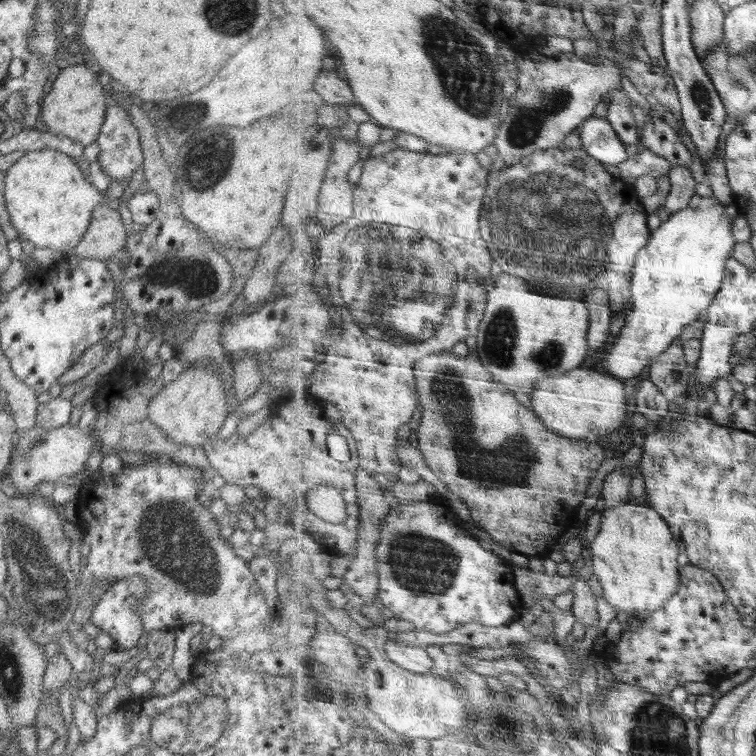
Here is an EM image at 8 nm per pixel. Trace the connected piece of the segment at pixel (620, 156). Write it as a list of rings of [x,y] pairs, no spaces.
[[[590,117],[580,126],[583,148],[603,163],[620,166],[631,158],[627,143],[608,118]]]

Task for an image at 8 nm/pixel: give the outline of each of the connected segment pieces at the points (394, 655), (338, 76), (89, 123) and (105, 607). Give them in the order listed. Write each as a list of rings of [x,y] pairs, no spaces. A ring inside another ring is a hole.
[[[390,637],[385,644],[388,656],[402,668],[418,674],[429,674],[434,668],[434,658],[422,646],[410,646]]]
[[[328,68],[320,82],[316,82],[316,92],[320,92],[324,98],[333,105],[347,105],[358,102],[354,89],[348,79],[338,69]]]
[[[82,64],[61,68],[52,90],[45,93],[41,101],[42,120],[51,133],[70,137],[83,147],[92,144],[98,138],[104,123],[107,97],[102,84],[94,78],[94,74]]]
[[[132,576],[112,583],[110,590],[106,591],[103,597],[100,597],[99,601],[93,606],[91,622],[114,639],[114,649],[130,650],[138,644],[138,639],[146,633],[139,615],[141,613],[139,612],[139,606],[148,593],[149,586],[147,586],[145,580],[141,576]],[[132,594],[138,600],[136,611],[131,611],[126,603],[126,598]]]

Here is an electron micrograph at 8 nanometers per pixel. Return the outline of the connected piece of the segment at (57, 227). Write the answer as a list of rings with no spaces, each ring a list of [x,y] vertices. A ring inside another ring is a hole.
[[[40,149],[25,152],[5,174],[5,207],[9,212],[12,226],[20,237],[31,242],[35,248],[50,248],[62,254],[69,253],[83,237],[92,218],[92,211],[97,204],[105,201],[104,196],[95,186],[87,182],[71,155],[56,149]]]

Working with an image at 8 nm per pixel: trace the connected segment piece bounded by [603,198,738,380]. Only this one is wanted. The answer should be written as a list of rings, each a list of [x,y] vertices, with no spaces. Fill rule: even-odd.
[[[719,199],[706,200],[696,208],[688,207],[674,213],[653,231],[651,242],[639,254],[638,264],[634,269],[634,310],[627,316],[618,338],[604,352],[603,366],[609,375],[622,380],[640,376],[648,366],[667,353],[677,340],[681,340],[688,325],[705,318],[706,311],[711,308],[727,280],[727,264],[733,258],[738,243],[733,233],[737,217],[726,214],[726,205]]]

